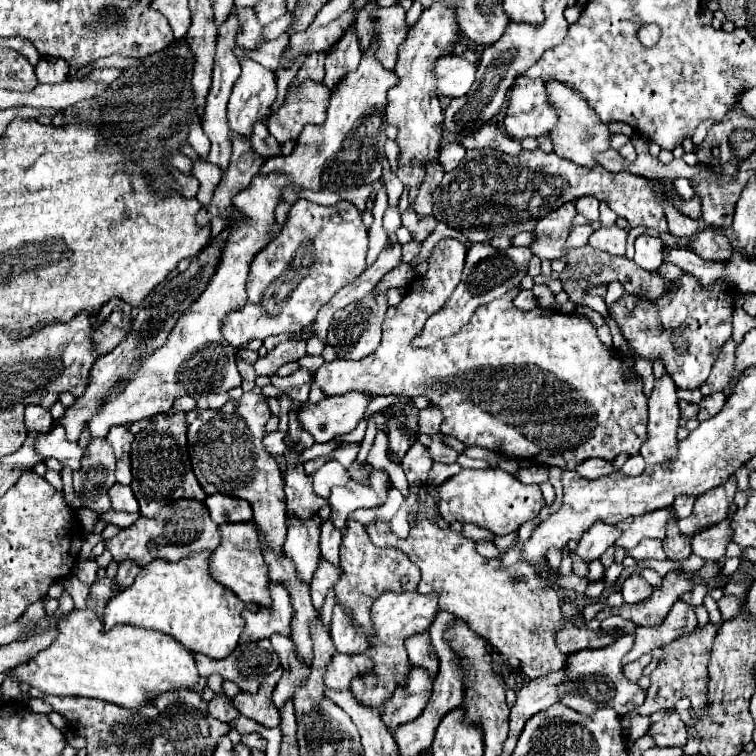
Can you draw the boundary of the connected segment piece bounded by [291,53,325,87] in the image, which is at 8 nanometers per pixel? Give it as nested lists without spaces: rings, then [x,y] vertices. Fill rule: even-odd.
[[[311,53],[311,55],[307,55],[307,61],[299,67],[291,87],[299,87],[307,79],[311,79],[311,81],[323,81],[323,77],[325,77],[323,61],[325,61],[325,53]]]

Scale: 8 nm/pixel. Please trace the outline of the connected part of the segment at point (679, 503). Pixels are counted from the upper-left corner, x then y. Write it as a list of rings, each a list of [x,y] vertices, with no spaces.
[[[677,497],[671,505],[671,509],[675,511],[677,517],[689,517],[691,511],[693,511],[693,503],[695,499],[693,497]]]

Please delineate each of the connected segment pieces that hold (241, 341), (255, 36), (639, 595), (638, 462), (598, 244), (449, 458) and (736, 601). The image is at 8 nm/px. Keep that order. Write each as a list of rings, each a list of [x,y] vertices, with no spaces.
[[[299,199],[291,211],[285,229],[263,249],[251,263],[249,277],[247,277],[247,303],[239,309],[227,313],[221,333],[225,341],[233,349],[245,349],[251,339],[265,339],[269,335],[281,333],[295,333],[307,327],[317,311],[331,299],[331,295],[341,289],[343,285],[355,281],[365,271],[365,255],[367,255],[367,227],[361,221],[361,211],[349,203],[339,201],[337,205],[323,207],[305,199]]]
[[[233,7],[233,13],[239,13],[241,17],[241,31],[237,35],[237,45],[249,51],[255,51],[259,45],[263,45],[263,31],[265,27],[257,21],[253,9],[249,7]]]
[[[631,575],[625,579],[625,583],[621,587],[621,595],[623,595],[625,603],[641,603],[653,595],[653,587],[645,579]]]
[[[631,455],[627,461],[625,461],[625,465],[623,465],[623,473],[627,473],[627,475],[635,475],[635,473],[643,473],[643,469],[645,469],[645,461],[643,461],[643,457],[641,455]]]
[[[615,225],[615,227],[607,227],[607,229],[603,229],[603,227],[597,229],[591,235],[589,245],[599,251],[605,251],[609,255],[625,255],[625,241],[627,241],[625,229],[619,229]]]
[[[433,439],[433,443],[431,443],[431,457],[433,457],[433,461],[441,461],[441,463],[455,463],[455,459],[457,459],[457,451],[453,449],[453,447],[449,447],[449,445],[445,445],[441,439]]]
[[[725,595],[717,601],[717,607],[719,607],[723,619],[729,621],[729,619],[735,619],[735,615],[741,611],[741,599],[733,597],[733,595]]]

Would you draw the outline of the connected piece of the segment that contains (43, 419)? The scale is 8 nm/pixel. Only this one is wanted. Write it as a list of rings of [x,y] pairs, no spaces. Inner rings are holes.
[[[29,405],[25,409],[25,427],[29,433],[47,433],[53,425],[53,417],[49,409],[39,405]]]

